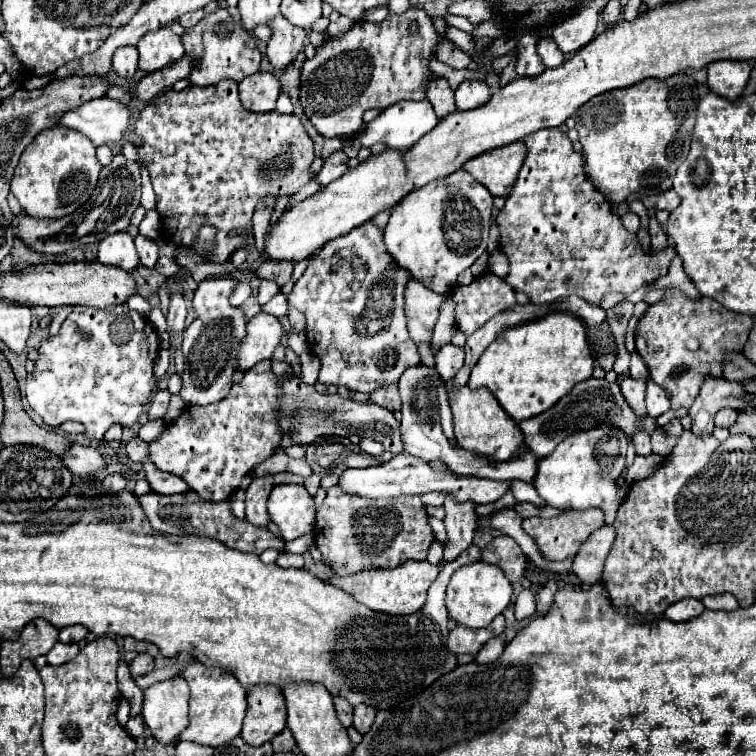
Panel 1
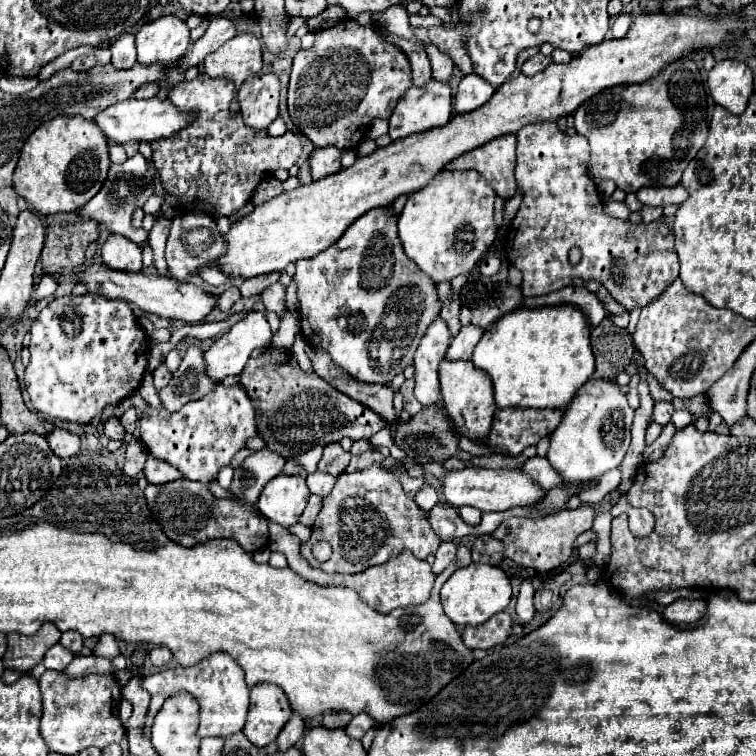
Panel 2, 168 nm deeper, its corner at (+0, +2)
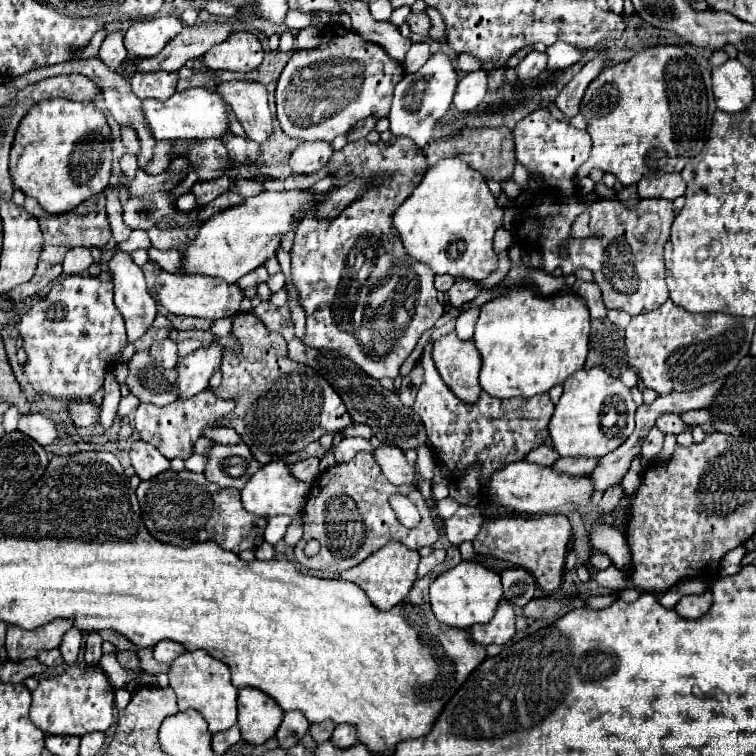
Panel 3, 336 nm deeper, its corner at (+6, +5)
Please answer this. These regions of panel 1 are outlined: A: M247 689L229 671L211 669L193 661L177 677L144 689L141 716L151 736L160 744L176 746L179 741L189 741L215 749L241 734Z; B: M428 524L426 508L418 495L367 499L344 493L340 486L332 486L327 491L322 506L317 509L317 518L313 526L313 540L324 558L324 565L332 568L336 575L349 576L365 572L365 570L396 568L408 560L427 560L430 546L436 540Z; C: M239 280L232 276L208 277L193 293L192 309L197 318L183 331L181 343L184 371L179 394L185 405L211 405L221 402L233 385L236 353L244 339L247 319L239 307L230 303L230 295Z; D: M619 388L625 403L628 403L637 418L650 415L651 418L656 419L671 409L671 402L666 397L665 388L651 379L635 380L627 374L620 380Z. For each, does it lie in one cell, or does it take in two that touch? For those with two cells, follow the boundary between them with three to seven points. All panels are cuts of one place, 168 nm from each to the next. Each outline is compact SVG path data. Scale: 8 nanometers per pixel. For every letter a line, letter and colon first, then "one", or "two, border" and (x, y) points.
A: two, border (179, 676), (187, 683), (190, 692), (188, 722), (179, 740)
B: one
C: one
D: two, border (646, 381), (644, 400), (647, 414)

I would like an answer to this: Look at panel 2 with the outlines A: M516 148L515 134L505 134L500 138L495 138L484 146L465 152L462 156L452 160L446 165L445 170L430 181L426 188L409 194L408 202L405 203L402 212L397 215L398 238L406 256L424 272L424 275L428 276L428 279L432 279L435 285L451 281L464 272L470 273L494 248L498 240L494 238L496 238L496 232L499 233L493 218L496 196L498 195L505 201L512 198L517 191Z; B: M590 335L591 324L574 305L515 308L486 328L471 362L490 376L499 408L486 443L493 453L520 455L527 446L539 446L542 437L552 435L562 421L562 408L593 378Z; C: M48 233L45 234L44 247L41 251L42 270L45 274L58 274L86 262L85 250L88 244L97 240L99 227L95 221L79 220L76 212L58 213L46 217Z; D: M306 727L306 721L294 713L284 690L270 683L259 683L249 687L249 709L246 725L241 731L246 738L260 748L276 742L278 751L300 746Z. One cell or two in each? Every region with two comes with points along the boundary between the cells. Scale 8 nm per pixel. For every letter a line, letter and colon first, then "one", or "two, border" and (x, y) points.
A: two, border (446, 169), (477, 170), (484, 175), (487, 184), (497, 194)
B: two, border (499, 409), (505, 407), (561, 409)
C: one
D: two, border (294, 714), (277, 733), (275, 741)

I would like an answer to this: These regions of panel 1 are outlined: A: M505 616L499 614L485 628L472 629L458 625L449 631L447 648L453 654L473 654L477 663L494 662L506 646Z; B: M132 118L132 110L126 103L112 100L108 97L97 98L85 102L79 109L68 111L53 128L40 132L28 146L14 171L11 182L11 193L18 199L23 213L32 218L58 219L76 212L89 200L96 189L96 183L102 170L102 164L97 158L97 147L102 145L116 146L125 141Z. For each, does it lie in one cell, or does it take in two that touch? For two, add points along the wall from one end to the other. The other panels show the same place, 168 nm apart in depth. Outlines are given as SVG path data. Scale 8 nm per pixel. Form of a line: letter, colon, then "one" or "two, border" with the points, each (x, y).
A: two, border (502, 633), (492, 637), (475, 655)
B: two, border (57, 124), (77, 129), (97, 146)

